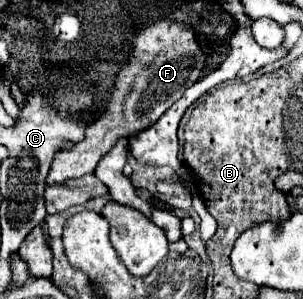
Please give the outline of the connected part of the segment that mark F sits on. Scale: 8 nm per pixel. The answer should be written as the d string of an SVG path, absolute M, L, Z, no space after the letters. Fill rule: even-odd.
M157 21L155 25L149 25L135 39L133 59L119 71L113 97L105 105L105 113L87 127L83 141L75 143L71 151L63 149L55 155L51 173L47 177L47 187L63 185L67 179L93 173L101 155L105 155L107 149L111 149L117 143L117 139L149 127L175 101L179 101L185 89L191 87L201 77L203 67L205 55L195 41L193 29L175 21Z

